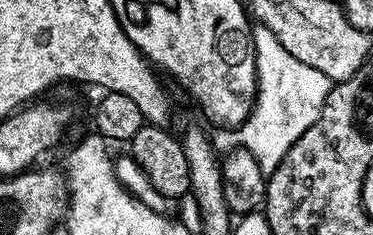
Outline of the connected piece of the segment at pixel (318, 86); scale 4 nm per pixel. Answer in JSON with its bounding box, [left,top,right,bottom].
[254,27,333,159]

